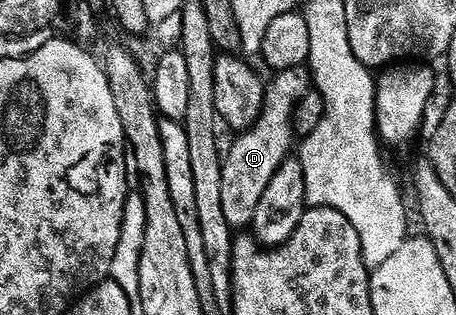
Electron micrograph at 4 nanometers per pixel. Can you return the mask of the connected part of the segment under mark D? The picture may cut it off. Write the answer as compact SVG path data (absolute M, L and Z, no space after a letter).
M306 65L277 70L271 77L274 78L266 85L260 119L256 119L254 126L245 133L237 134L230 150L227 148L224 153L220 188L224 216L235 231L246 231L253 226L256 206L268 183L272 183L272 175L276 175L276 171L280 171L280 167L291 156L290 148L296 145L294 112L298 110L302 97L312 89L312 78Z

